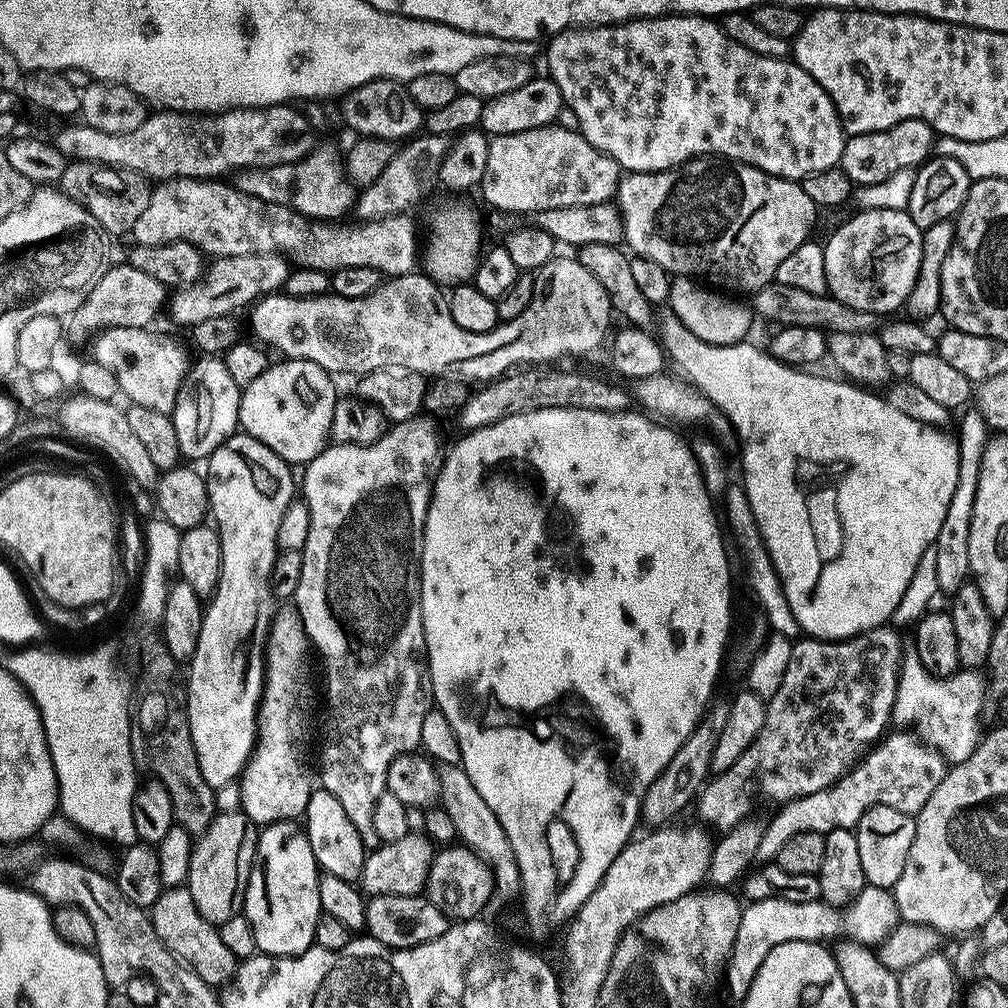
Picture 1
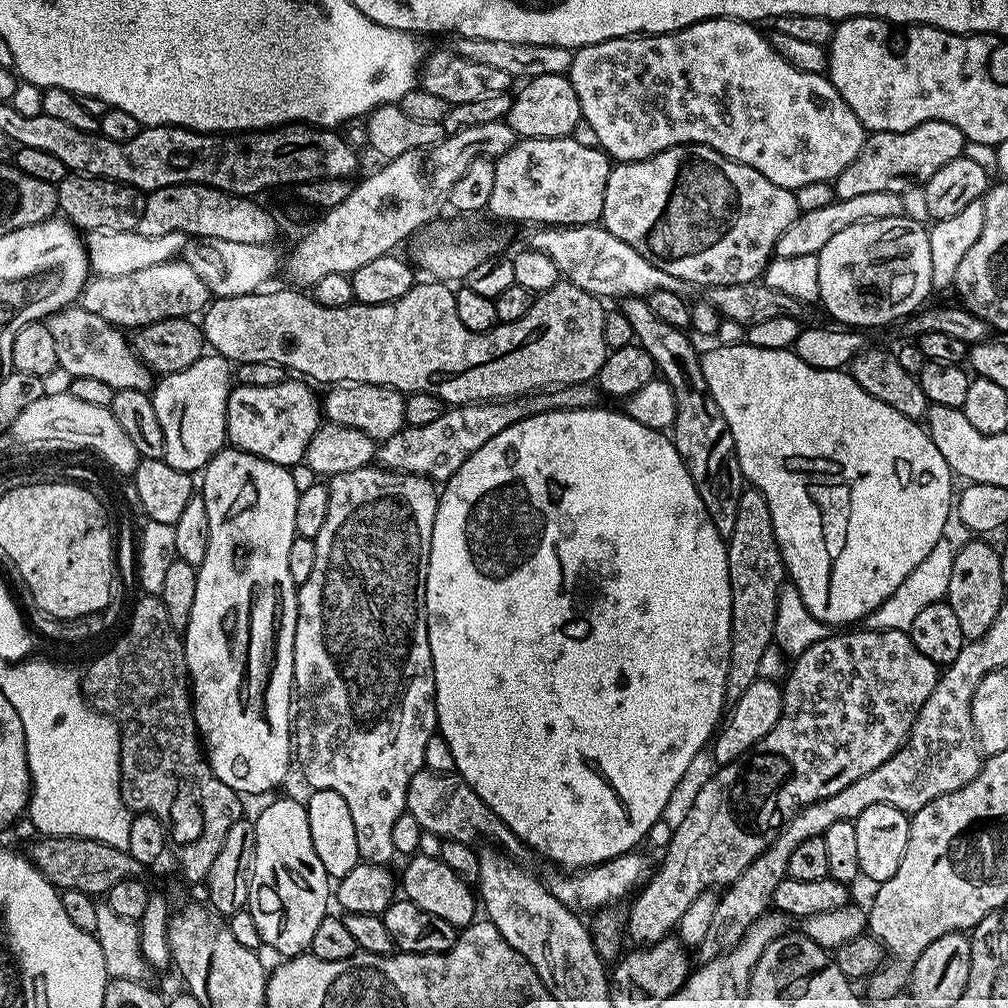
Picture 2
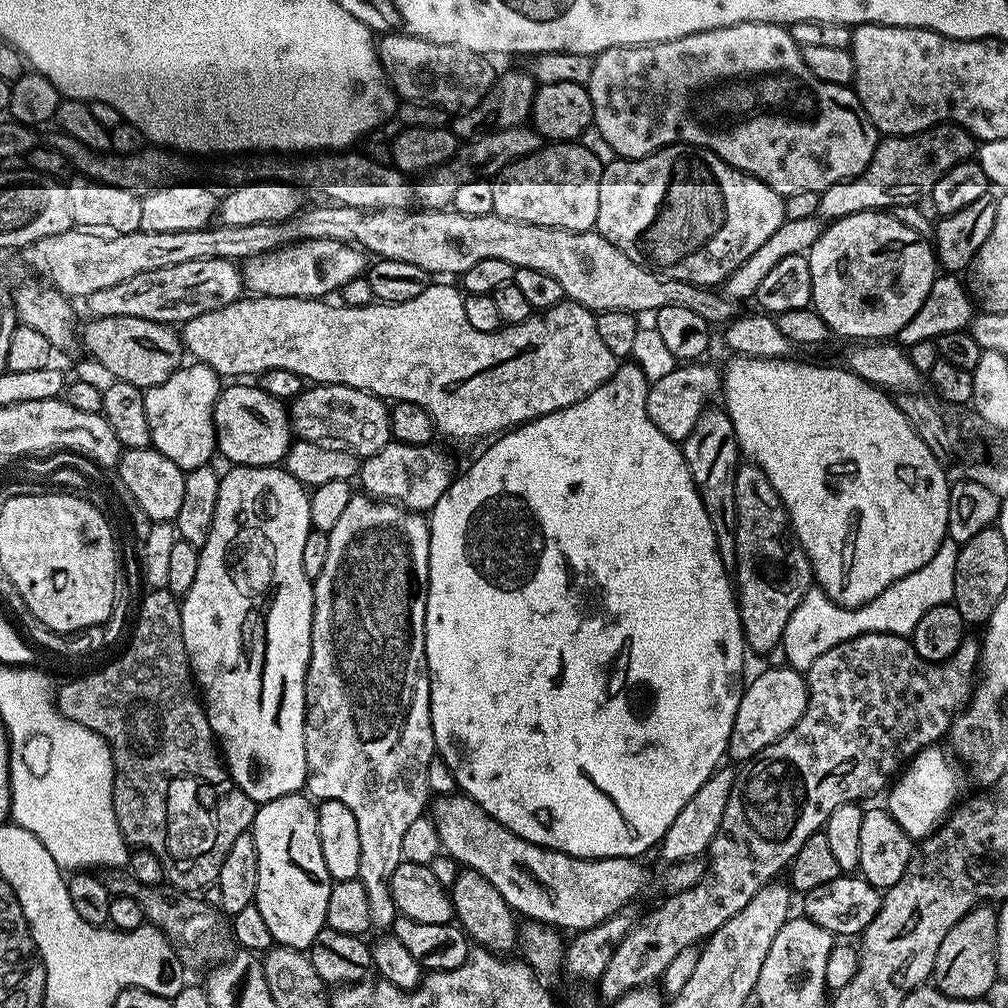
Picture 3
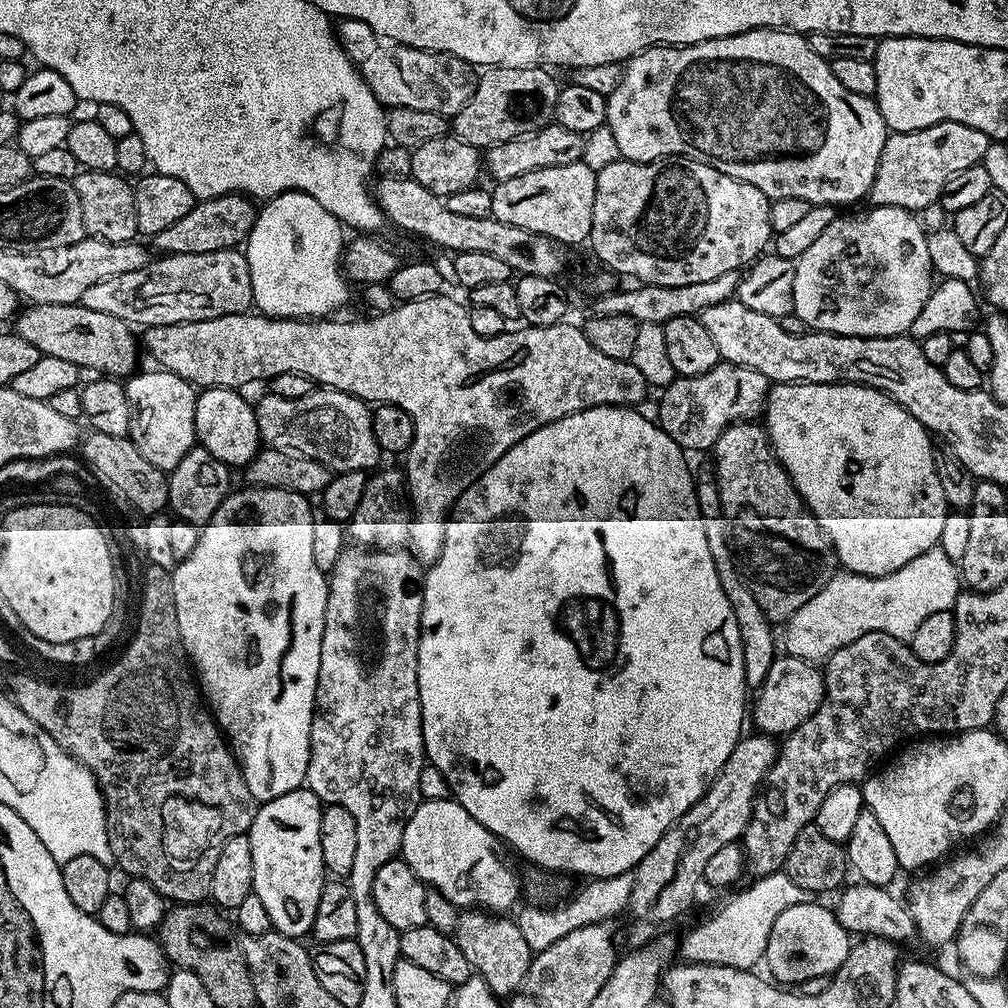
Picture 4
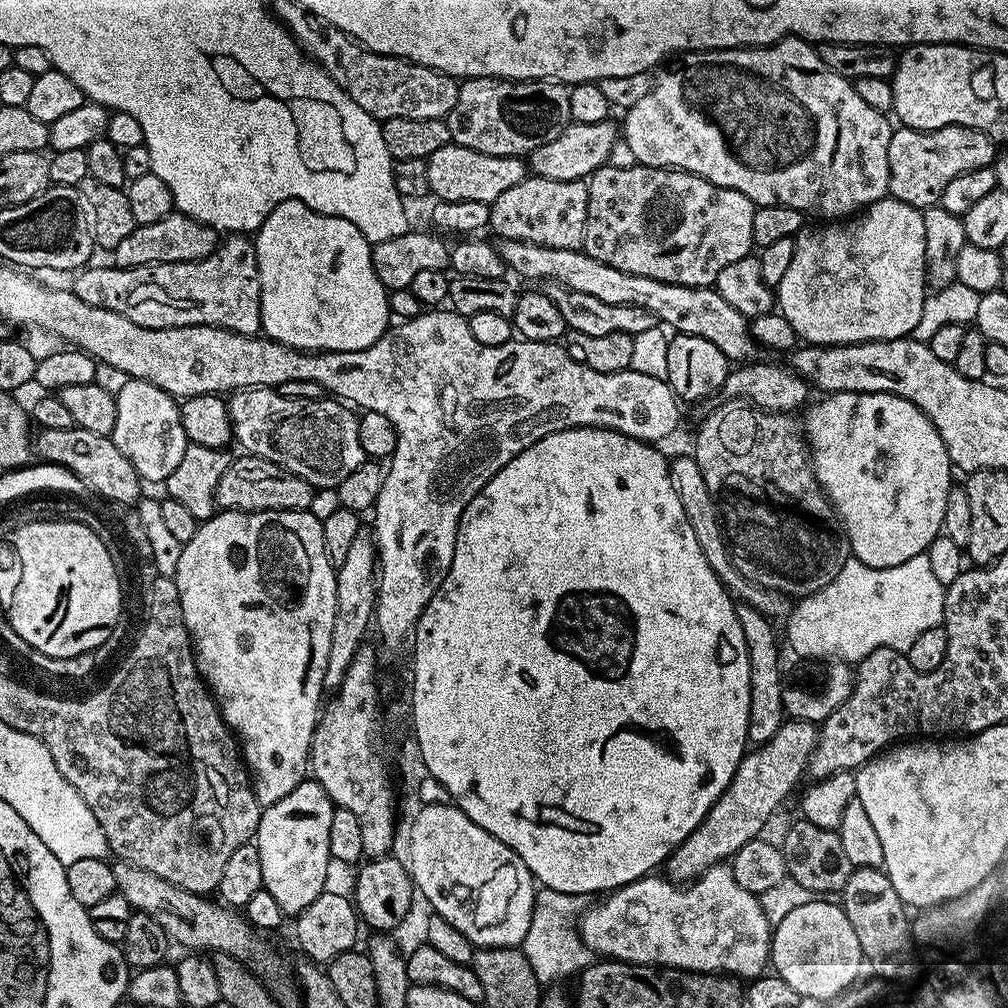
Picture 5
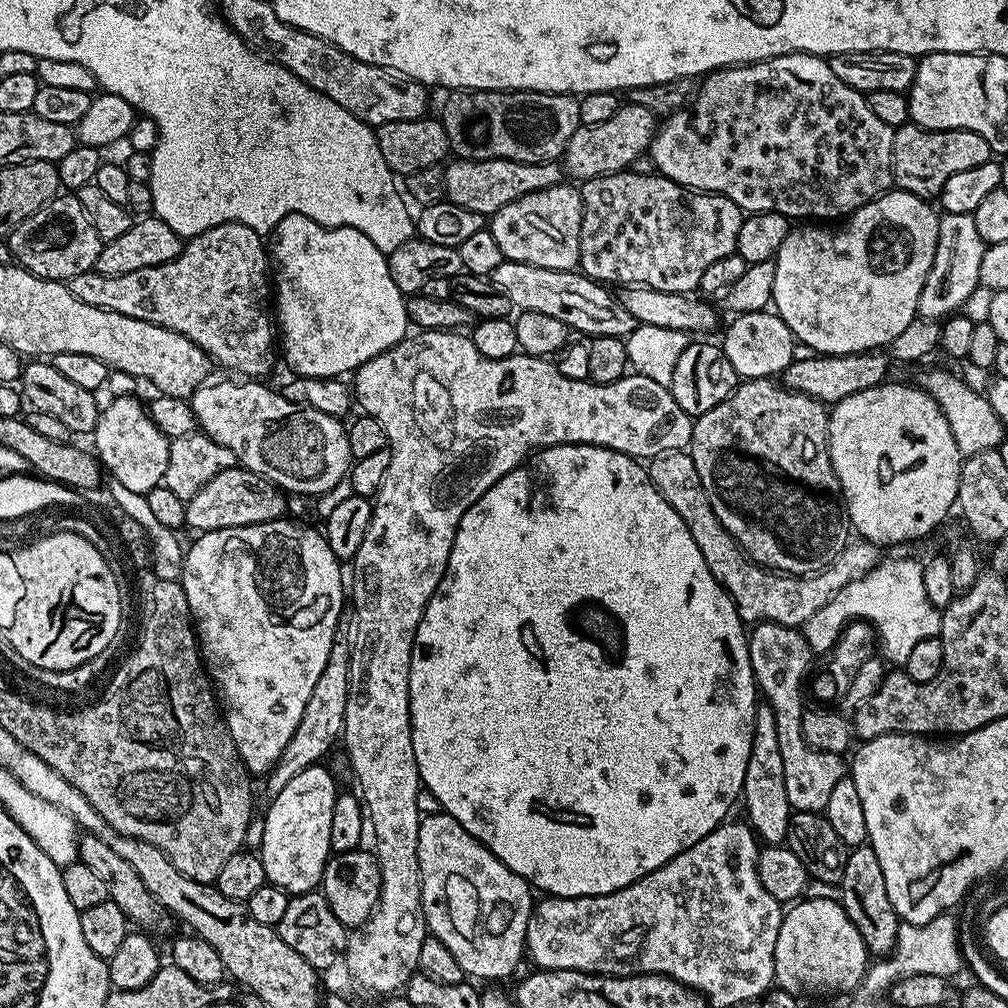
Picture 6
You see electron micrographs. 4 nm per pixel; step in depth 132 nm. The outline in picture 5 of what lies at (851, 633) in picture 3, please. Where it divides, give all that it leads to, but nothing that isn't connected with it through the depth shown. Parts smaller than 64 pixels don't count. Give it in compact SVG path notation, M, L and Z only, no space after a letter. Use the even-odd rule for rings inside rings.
M927 554L910 558L910 562L902 562L902 566L889 568L866 566L860 560L850 558L822 591L793 603L792 611L786 617L788 644L798 655L824 662L859 662L879 648L893 648L896 652L907 654L910 645L924 631L943 625L945 587L938 582L938 574L934 574L934 566L930 566Z

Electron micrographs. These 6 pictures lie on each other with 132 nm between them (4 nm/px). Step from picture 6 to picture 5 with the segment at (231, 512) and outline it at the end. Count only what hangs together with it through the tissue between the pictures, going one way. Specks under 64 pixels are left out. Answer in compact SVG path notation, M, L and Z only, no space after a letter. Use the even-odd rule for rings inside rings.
M247 454L237 455L232 465L222 474L222 482L216 487L216 506L220 510L237 512L265 512L266 510L294 510L302 512L311 506L314 489L298 474L290 474L282 466L266 458Z

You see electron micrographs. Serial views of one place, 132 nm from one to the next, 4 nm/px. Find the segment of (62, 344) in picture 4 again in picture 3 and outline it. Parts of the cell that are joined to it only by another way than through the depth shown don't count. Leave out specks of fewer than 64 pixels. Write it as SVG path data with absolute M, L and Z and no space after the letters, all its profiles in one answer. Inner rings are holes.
M118 317L90 320L84 330L89 345L100 352L109 377L141 390L155 388L181 367L182 344L175 332L167 324Z

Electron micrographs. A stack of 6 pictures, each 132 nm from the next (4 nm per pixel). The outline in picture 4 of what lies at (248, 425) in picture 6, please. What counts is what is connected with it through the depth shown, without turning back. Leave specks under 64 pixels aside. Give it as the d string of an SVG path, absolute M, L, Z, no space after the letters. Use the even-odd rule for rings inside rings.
M320 386L302 398L278 398L265 394L260 401L255 401L254 407L260 439L267 447L277 448L283 452L295 452L297 456L309 456L311 460L328 465L333 473L372 470L382 459L380 447L374 438L369 405L358 397L351 396L349 392L339 392L336 388Z

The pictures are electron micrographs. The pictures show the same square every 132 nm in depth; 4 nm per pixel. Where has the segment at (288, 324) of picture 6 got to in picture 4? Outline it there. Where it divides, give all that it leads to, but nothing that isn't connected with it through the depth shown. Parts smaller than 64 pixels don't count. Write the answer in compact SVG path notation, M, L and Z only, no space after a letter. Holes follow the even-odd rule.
M283 192L273 200L263 201L243 249L250 266L250 286L255 311L261 316L272 316L276 320L315 320L339 313L336 311L347 302L350 287L341 265L346 245L343 231L345 229L340 219L330 214L326 206L314 202L314 198L310 198L310 194L305 192Z

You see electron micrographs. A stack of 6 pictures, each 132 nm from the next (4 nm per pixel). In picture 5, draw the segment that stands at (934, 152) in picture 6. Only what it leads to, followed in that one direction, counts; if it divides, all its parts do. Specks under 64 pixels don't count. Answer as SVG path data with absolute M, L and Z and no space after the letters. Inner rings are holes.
M951 124L938 130L920 132L917 128L900 126L890 138L888 191L891 199L901 200L921 210L939 205L946 186L950 186L958 174L989 167L997 155L997 141L973 128Z

